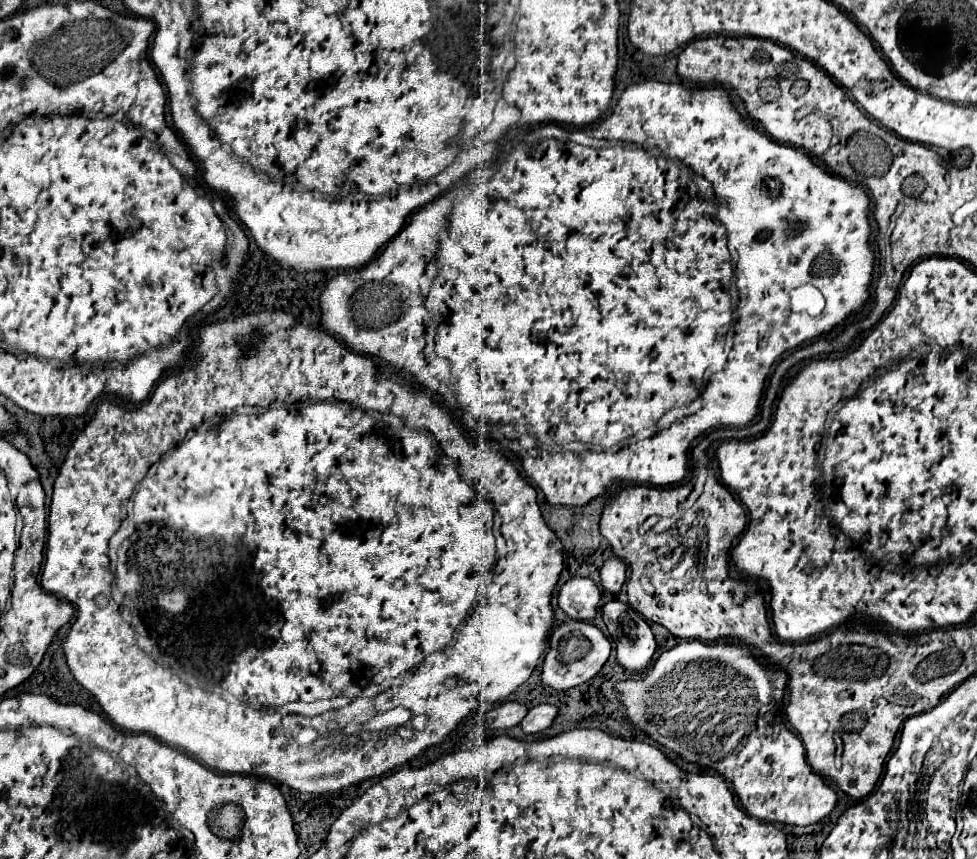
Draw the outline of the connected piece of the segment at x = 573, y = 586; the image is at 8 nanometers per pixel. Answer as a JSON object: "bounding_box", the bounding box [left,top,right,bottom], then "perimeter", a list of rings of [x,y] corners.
{"bounding_box":[557,578,601,620],"perimeter":[[[571,578],[557,594],[559,608],[575,620],[591,620],[597,614],[599,600],[601,592],[591,578]]]}

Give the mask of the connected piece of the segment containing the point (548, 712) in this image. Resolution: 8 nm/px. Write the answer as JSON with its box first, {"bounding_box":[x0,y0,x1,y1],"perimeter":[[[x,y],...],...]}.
{"bounding_box":[521,704,557,734],"perimeter":[[[539,704],[527,712],[527,716],[521,720],[521,728],[525,734],[537,734],[551,726],[553,718],[557,716],[557,708],[551,704]]]}

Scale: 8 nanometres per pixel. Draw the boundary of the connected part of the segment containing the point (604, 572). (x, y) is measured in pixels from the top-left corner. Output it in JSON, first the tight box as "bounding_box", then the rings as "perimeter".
{"bounding_box":[601,558,625,592],"perimeter":[[[609,558],[601,568],[601,584],[609,592],[619,592],[625,584],[625,564],[621,558]]]}

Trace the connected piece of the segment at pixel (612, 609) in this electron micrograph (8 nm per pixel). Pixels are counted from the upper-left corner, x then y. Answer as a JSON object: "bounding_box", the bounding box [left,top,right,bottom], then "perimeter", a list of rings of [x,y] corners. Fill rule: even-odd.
{"bounding_box":[603,600,657,672],"perimeter":[[[619,600],[603,604],[603,622],[615,642],[617,662],[625,670],[643,672],[657,650],[649,624],[629,604]]]}

